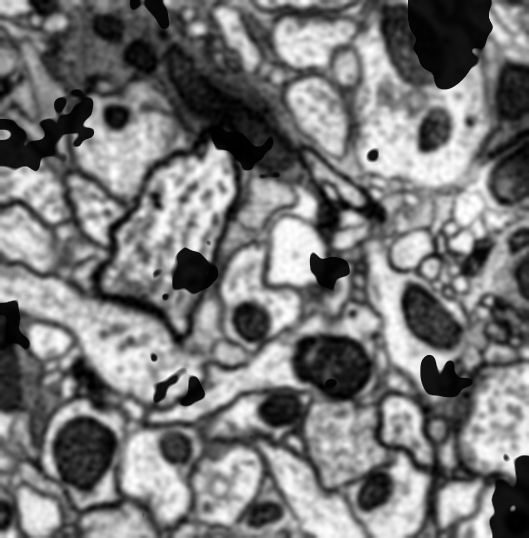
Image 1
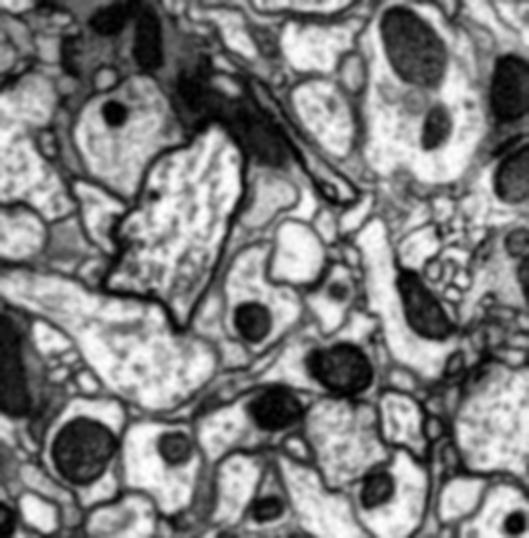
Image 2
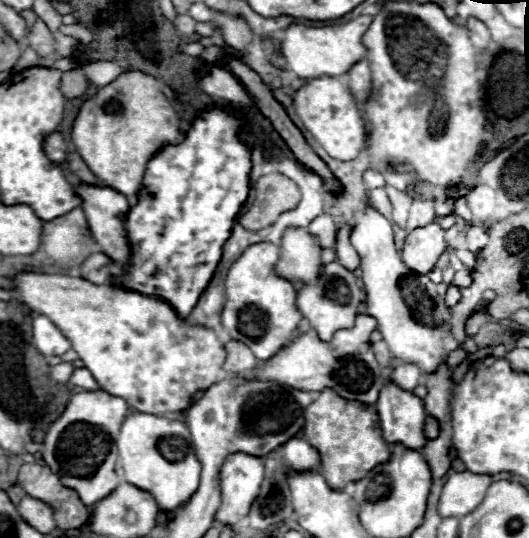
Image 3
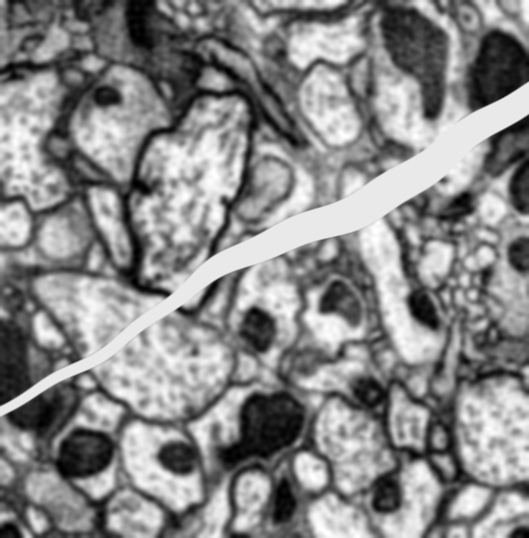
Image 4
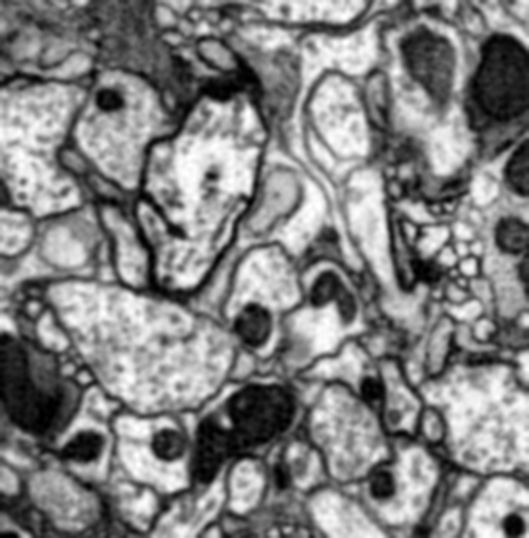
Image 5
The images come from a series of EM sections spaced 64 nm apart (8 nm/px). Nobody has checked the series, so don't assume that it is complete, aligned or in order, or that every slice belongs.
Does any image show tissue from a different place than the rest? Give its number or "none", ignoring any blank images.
none

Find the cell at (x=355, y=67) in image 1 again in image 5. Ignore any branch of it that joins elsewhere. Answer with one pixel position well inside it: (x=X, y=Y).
(x=374, y=90)

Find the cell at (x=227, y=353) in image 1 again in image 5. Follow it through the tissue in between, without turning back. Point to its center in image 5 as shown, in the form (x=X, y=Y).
(x=245, y=365)

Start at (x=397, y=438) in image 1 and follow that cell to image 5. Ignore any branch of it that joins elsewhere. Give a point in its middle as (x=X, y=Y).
(x=402, y=406)

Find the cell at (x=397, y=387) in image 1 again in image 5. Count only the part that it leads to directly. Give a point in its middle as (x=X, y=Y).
(x=415, y=372)

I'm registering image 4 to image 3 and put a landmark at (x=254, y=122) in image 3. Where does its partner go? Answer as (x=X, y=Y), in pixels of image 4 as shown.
(x=248, y=113)

